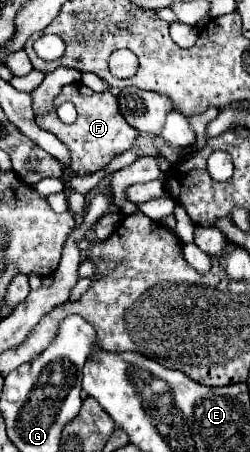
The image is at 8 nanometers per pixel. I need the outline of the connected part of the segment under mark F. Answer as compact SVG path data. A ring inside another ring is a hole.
M82 83L66 85L54 101L54 109L44 117L36 117L36 123L38 123L38 127L54 133L70 149L72 171L76 175L90 175L90 173L100 171L106 163L110 163L110 159L114 159L116 155L130 149L138 135L138 131L134 127L130 127L126 123L126 119L122 117L120 109L118 109L118 99L110 91L94 93L92 89L88 89ZM64 101L74 103L76 111L78 111L78 119L72 125L64 125L56 115L56 107L62 105Z

